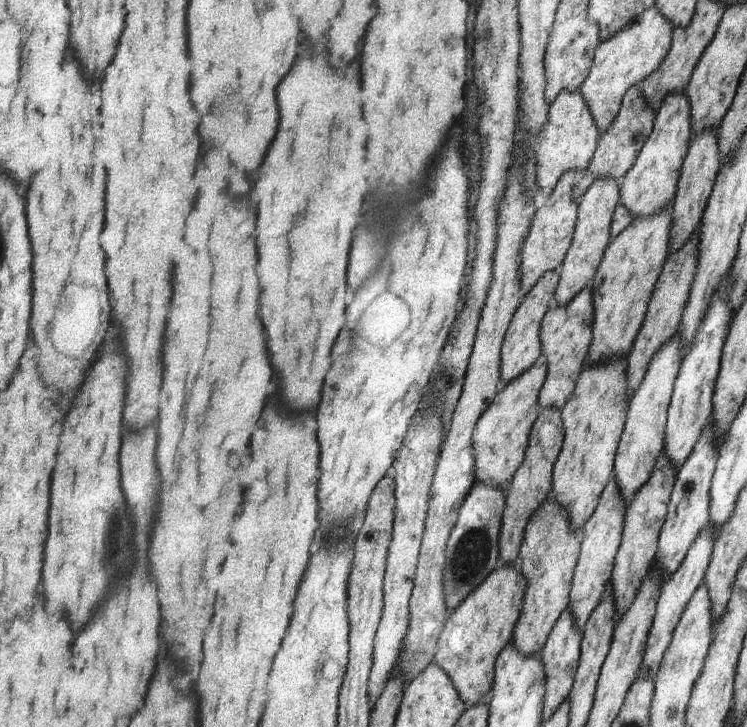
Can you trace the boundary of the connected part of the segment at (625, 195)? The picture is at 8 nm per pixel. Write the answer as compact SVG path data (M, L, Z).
M669 94L663 98L659 110L654 115L653 126L648 134L633 166L626 170L619 181L619 203L635 218L653 216L661 208L669 206L677 186L679 169L686 156L691 128L689 128L689 104L684 94Z

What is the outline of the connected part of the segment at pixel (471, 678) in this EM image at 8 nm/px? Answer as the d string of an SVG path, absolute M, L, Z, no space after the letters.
M516 563L502 564L489 573L475 590L469 592L469 596L445 624L434 662L453 679L461 702L467 706L480 704L491 692L496 658L503 652L511 632L515 632L513 624L519 620L525 587L524 574L521 574Z

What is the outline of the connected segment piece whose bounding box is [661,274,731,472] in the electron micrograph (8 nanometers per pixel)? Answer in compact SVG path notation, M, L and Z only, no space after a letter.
M729 275L719 284L719 288L711 294L705 318L701 318L697 332L691 340L691 350L687 350L680 360L679 368L673 383L669 404L666 408L666 423L664 426L663 448L661 452L669 458L675 472L683 466L685 458L689 456L691 448L701 436L701 428L705 426L711 413L711 396L715 386L721 348L730 327L731 308L727 304L727 290L729 290Z

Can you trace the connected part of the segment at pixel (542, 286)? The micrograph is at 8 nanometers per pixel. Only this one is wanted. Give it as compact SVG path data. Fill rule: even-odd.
M557 271L545 272L526 295L522 296L520 305L516 312L512 314L512 320L509 321L507 335L504 337L503 344L500 346L500 379L507 386L513 378L523 374L527 368L531 368L535 361L538 361L541 355L541 344L539 344L540 322L550 300L554 296L557 288Z

